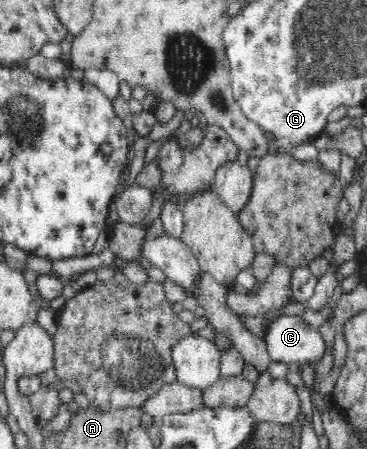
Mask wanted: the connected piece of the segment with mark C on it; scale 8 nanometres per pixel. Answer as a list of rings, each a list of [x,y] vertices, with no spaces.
[[[278,316],[265,331],[263,340],[266,342],[267,353],[270,360],[290,364],[293,362],[315,363],[322,360],[326,351],[326,343],[320,335],[318,328],[310,326],[300,316]]]

